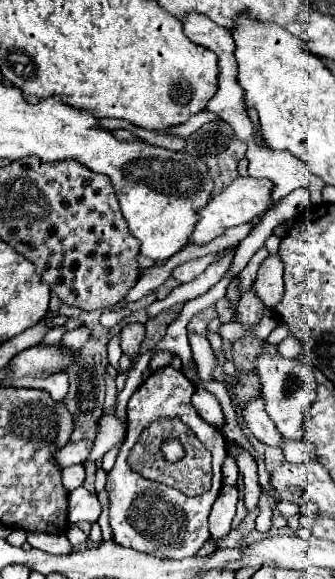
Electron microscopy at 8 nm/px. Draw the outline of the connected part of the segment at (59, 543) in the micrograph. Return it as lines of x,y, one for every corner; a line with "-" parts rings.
29,532
26,541
44,553
50,555
68,555
72,553
72,545
66,535
52,535
48,533

